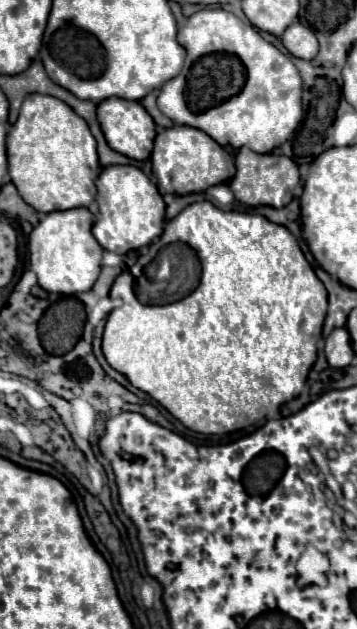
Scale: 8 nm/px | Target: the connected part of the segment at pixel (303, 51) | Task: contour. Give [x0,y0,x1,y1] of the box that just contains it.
[282,23,318,59]

